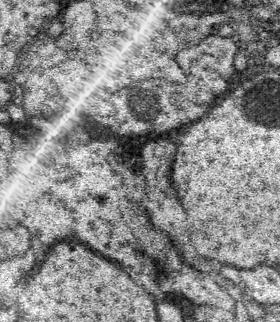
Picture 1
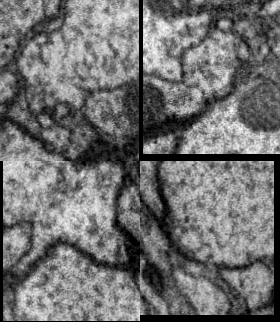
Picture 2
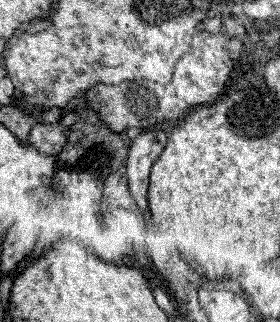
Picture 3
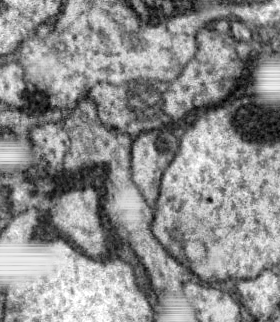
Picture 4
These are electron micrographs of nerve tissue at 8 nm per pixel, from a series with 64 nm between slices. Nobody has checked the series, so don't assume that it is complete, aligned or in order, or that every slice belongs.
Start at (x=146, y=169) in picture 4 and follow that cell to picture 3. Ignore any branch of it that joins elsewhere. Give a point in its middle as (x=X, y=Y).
(x=145, y=150)

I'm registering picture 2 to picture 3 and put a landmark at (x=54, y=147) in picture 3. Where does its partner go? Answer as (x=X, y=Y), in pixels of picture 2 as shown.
(x=57, y=148)

